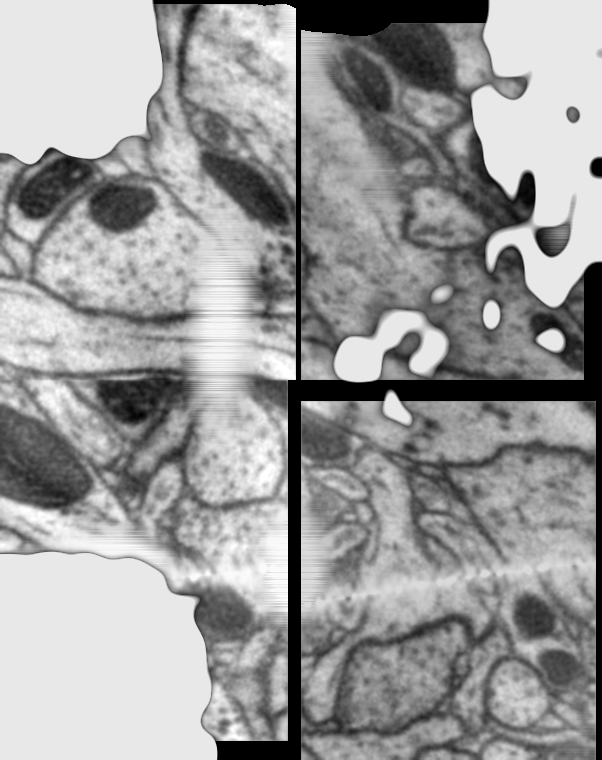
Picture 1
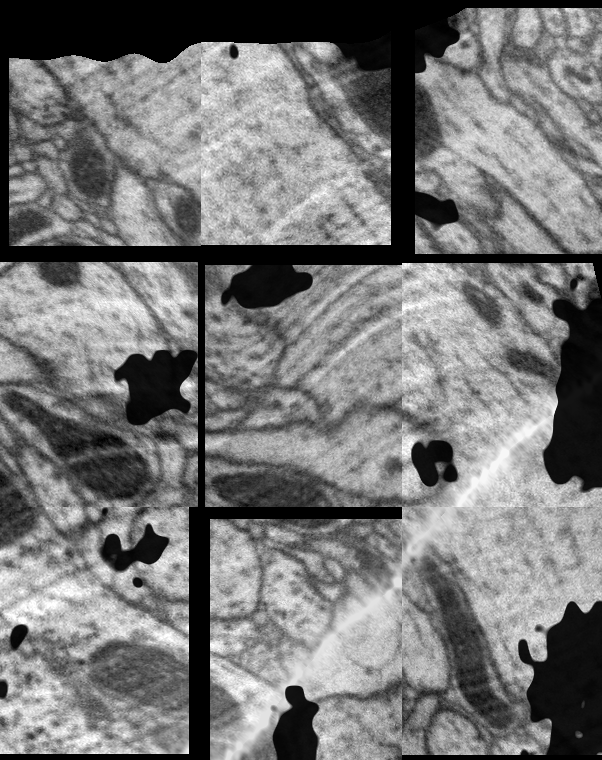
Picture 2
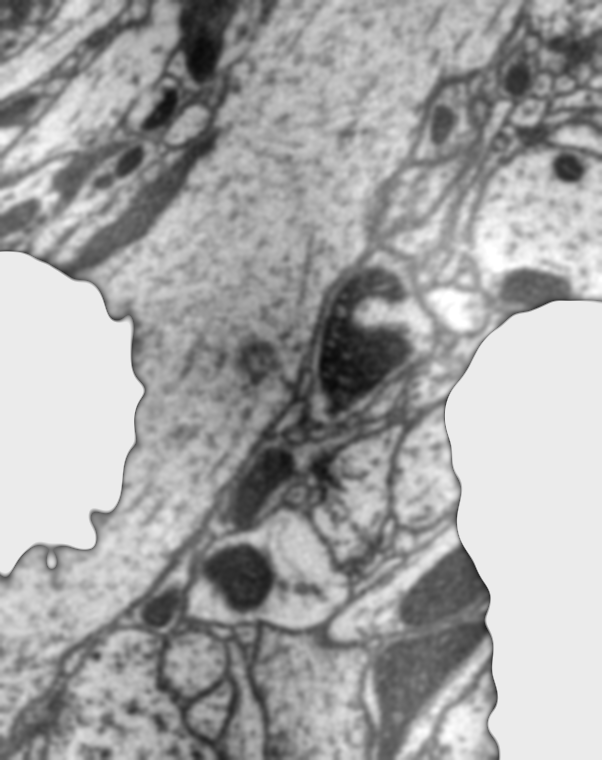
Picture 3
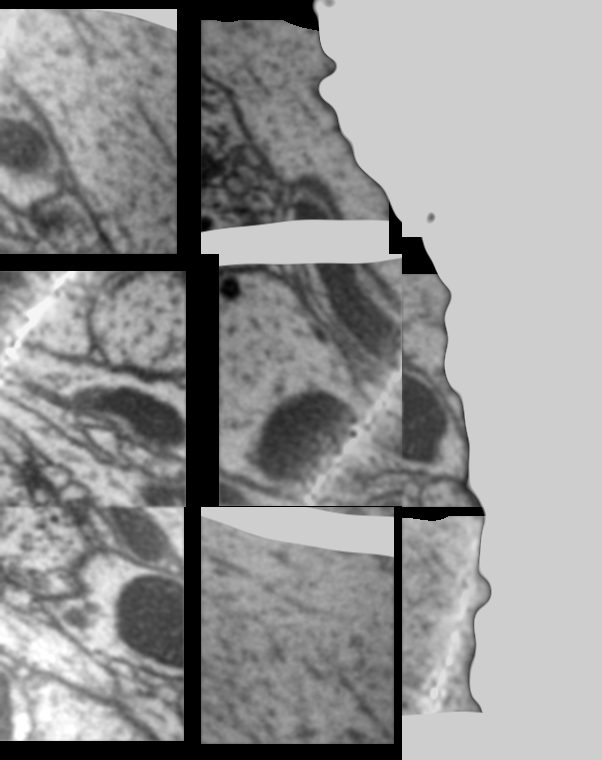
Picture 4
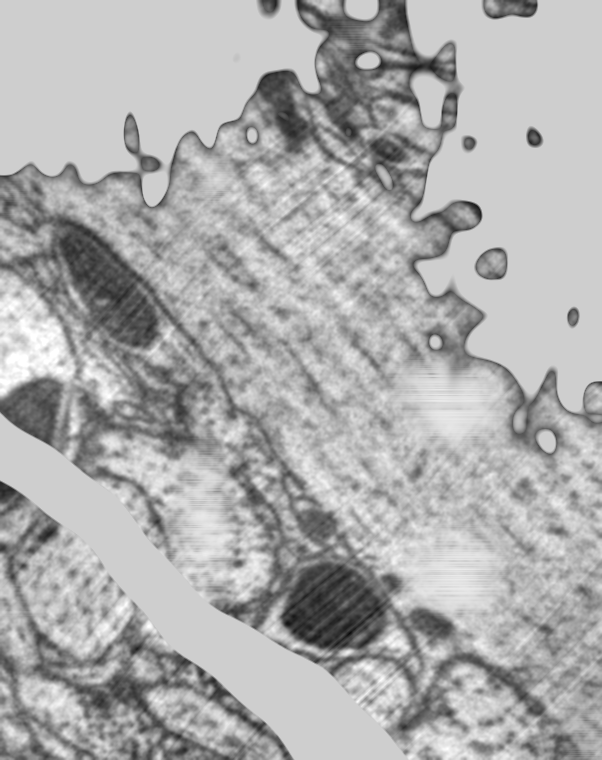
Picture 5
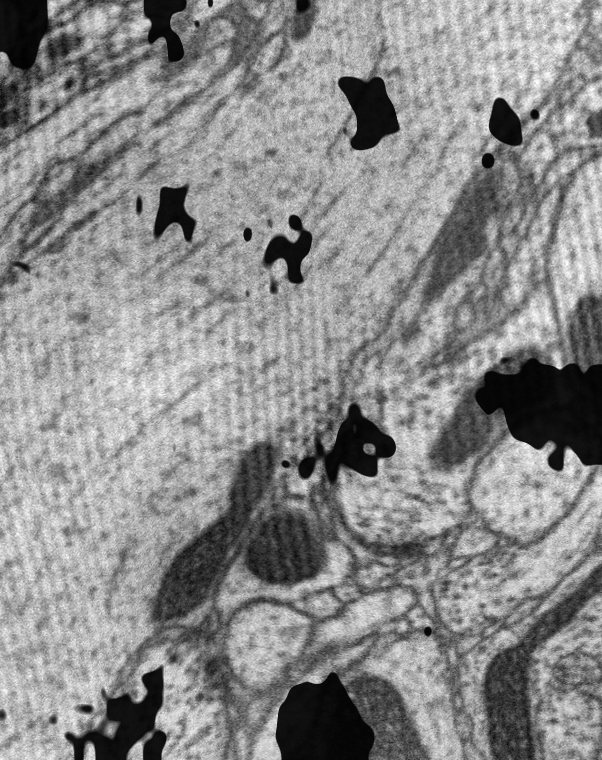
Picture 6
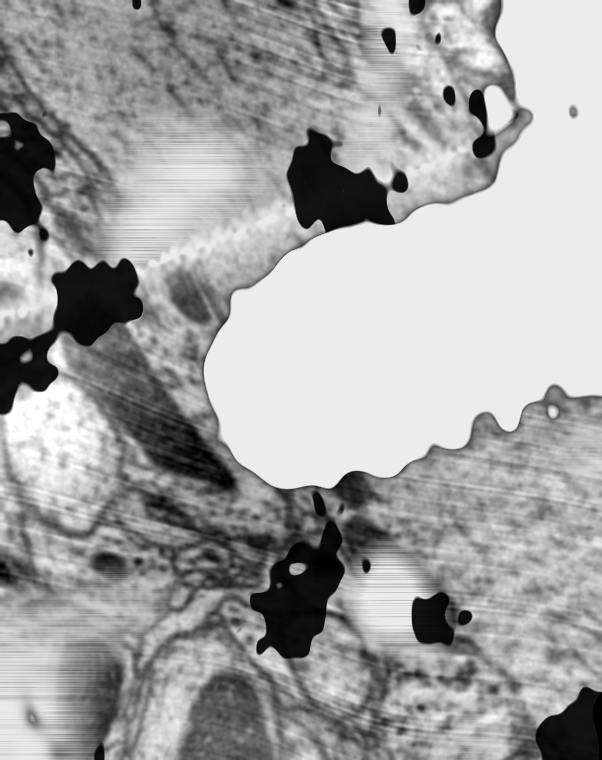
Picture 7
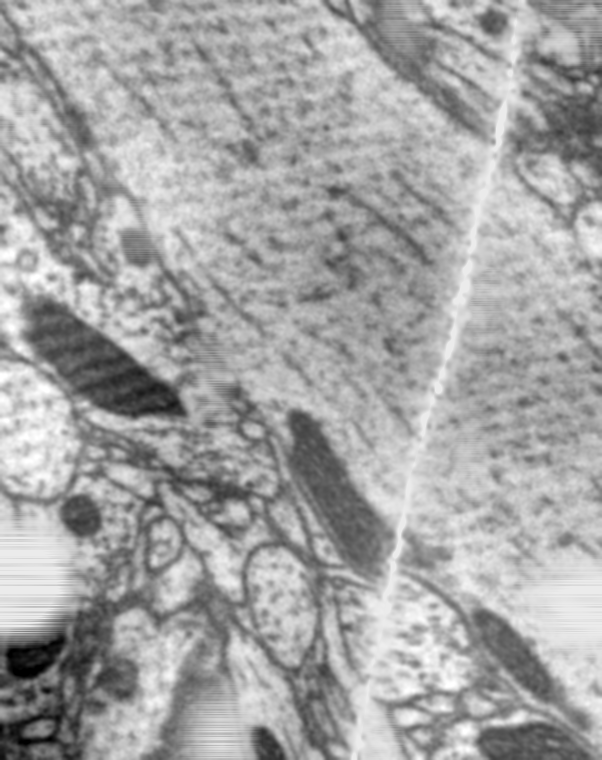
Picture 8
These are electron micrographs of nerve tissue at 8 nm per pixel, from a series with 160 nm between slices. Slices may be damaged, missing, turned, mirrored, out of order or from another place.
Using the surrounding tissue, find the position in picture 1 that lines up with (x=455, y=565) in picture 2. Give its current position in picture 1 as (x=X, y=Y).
(x=470, y=524)

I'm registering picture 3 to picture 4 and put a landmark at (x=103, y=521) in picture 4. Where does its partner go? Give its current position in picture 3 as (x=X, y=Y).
(x=306, y=477)

